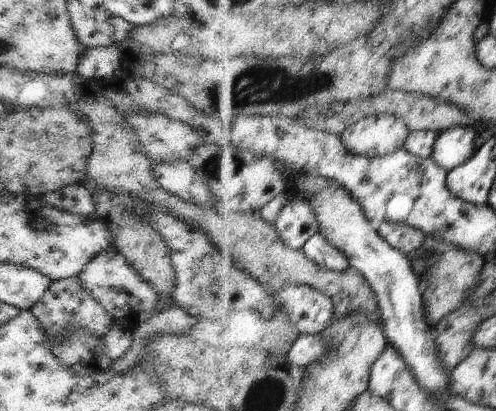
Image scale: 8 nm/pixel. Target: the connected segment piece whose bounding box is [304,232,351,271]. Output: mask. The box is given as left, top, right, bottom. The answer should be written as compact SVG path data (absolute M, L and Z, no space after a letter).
M317 233L304 248L306 256L314 260L320 268L332 271L346 271L351 268L348 256L339 250L322 233Z

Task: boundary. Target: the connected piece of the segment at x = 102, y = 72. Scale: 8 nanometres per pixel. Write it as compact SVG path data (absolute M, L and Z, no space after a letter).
M115 45L84 50L78 60L77 73L93 83L112 78L112 74L120 67L121 58L122 54Z

